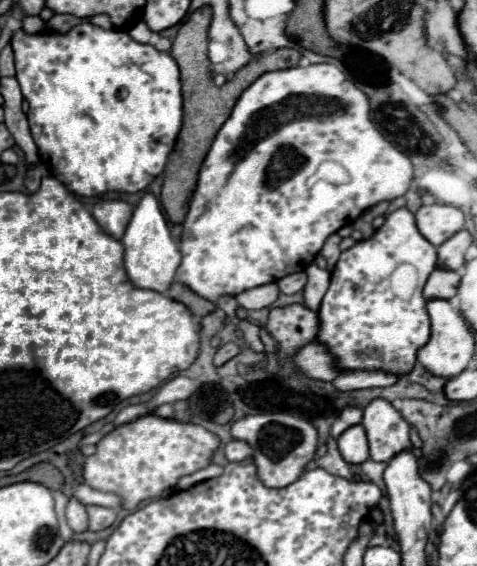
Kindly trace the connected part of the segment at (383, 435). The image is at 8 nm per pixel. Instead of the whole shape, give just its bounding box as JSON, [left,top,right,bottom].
[362,400,422,462]

